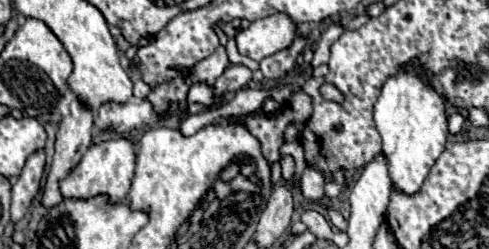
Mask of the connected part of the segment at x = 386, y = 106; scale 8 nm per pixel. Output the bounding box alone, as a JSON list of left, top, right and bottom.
[374,59,448,193]

